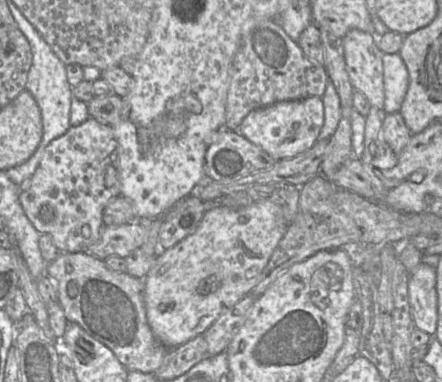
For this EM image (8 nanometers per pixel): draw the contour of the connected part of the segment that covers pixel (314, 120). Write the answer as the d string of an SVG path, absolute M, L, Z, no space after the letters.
M310 96L298 100L279 101L255 109L242 120L238 132L275 160L282 160L293 158L311 148L318 139L323 123L322 98Z

